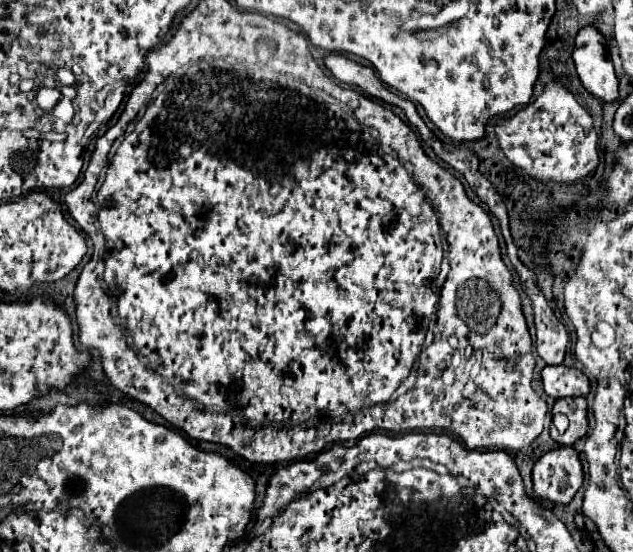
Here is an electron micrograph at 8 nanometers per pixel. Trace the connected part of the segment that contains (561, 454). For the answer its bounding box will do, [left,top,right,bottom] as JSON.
[533,447,583,503]

